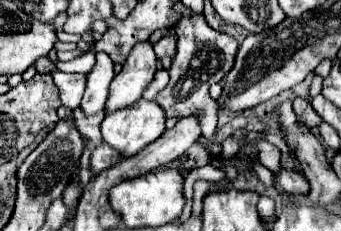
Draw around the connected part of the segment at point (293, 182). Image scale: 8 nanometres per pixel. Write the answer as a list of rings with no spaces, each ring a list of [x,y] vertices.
[[[282,169],[280,175],[274,177],[274,183],[276,183],[276,187],[284,189],[286,193],[294,193],[294,195],[308,195],[308,191],[310,191],[310,185],[302,173],[296,175],[296,173],[286,173]]]

